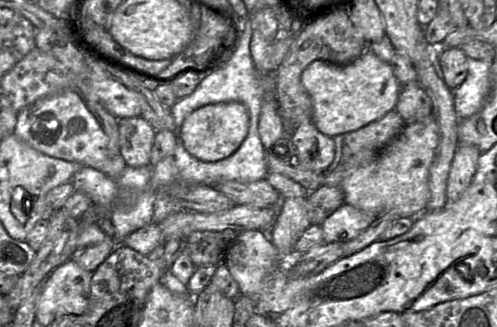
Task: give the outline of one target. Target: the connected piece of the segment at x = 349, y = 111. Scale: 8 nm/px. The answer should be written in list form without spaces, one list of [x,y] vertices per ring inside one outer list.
[[[369,45],[361,56],[345,65],[311,62],[303,70],[301,82],[312,99],[312,123],[330,137],[358,130],[385,116],[394,109],[401,89],[390,63],[377,56]]]

